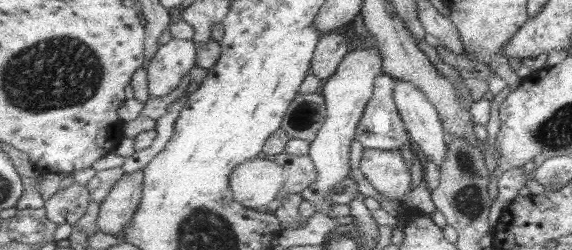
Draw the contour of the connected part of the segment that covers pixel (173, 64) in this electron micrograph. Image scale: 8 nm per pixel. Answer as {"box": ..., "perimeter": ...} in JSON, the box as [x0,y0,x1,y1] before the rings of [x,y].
{"box":[147,39,198,97],"perimeter":[[[171,39],[161,45],[147,67],[151,97],[164,97],[178,89],[190,69],[197,66],[197,57],[198,49],[193,40]]]}

